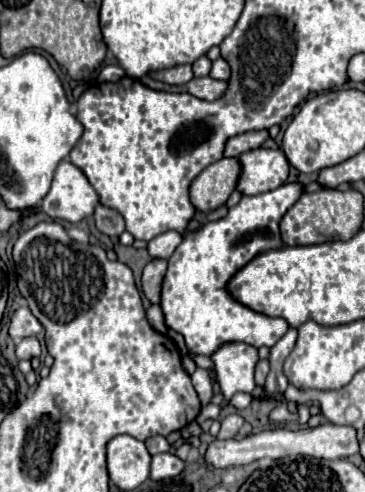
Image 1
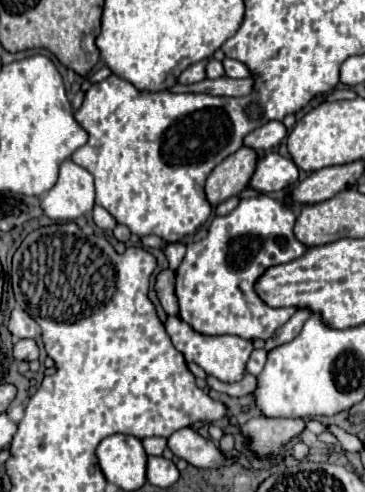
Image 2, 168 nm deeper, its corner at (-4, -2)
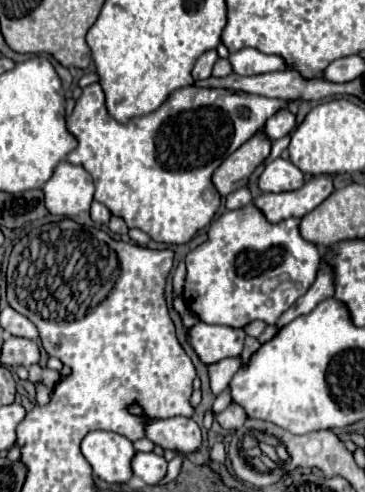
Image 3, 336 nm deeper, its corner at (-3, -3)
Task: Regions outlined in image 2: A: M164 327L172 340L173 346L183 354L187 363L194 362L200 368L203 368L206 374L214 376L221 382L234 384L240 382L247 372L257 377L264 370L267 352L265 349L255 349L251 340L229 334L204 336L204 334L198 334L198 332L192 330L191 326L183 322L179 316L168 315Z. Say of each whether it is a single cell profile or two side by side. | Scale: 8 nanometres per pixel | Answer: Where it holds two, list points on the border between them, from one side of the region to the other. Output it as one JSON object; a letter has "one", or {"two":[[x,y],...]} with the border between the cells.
{"A":{"two":[[254,348],[245,364],[246,373]]}}

